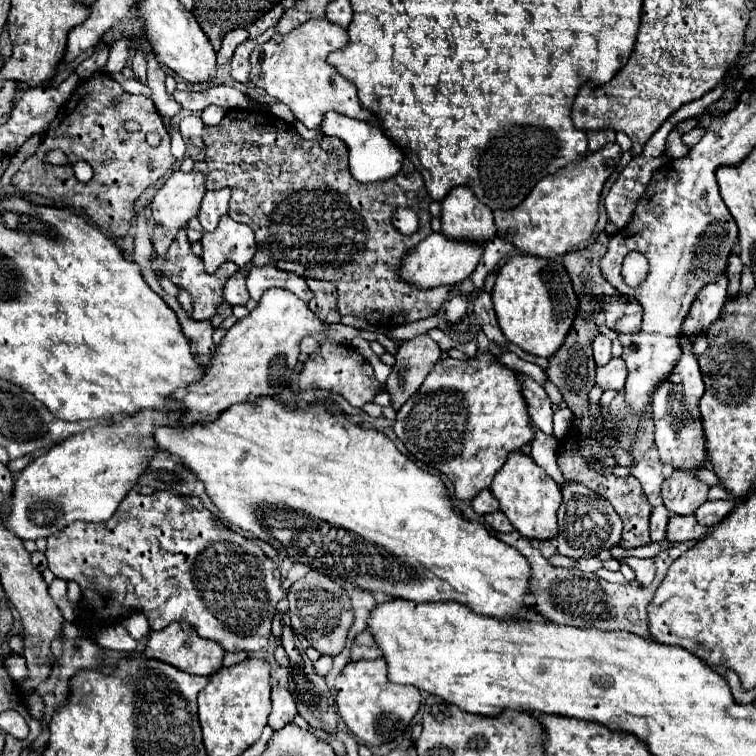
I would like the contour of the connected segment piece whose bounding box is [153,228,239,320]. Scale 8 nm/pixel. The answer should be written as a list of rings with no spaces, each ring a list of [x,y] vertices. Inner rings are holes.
[[[181,228],[177,238],[173,240],[173,244],[169,246],[165,258],[153,254],[153,272],[155,272],[155,276],[167,276],[175,286],[179,286],[179,288],[183,288],[191,294],[191,298],[193,298],[193,318],[195,320],[209,320],[217,312],[217,306],[223,302],[223,286],[225,286],[227,278],[231,278],[237,270],[239,270],[237,264],[225,262],[215,274],[207,274],[203,270],[203,260],[199,256],[195,256],[193,250],[189,248],[187,228]]]

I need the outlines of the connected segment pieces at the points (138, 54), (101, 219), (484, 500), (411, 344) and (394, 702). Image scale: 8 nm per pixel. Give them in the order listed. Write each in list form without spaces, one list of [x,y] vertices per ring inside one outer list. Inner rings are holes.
[[[135,50],[135,54],[133,54],[133,60],[131,60],[131,68],[133,68],[135,80],[139,80],[141,84],[145,84],[145,82],[147,82],[147,78],[145,78],[147,60],[145,60],[145,54],[143,54],[141,50]]]
[[[97,72],[93,78],[81,82],[73,96],[61,106],[57,118],[47,128],[41,146],[21,164],[11,182],[21,192],[41,194],[55,202],[63,202],[61,206],[73,208],[79,216],[89,218],[113,236],[125,236],[135,214],[135,200],[145,188],[167,176],[175,162],[177,160],[171,154],[171,136],[167,134],[155,104],[145,96],[127,94],[121,84],[109,78],[109,74]],[[125,120],[137,120],[141,130],[133,134],[125,132]],[[147,132],[157,132],[161,136],[161,144],[157,148],[151,148],[145,142]],[[51,148],[61,148],[67,154],[69,164],[45,164],[45,152]],[[77,160],[85,160],[93,168],[93,178],[87,184],[81,184],[73,174],[73,164]]]
[[[481,490],[477,494],[477,498],[471,502],[471,506],[473,506],[473,510],[479,516],[485,516],[485,514],[491,514],[491,512],[497,512],[499,510],[499,502],[495,500],[495,496],[489,490]]]
[[[419,334],[413,340],[407,340],[397,350],[395,366],[387,378],[387,392],[391,396],[391,408],[399,410],[411,394],[415,394],[425,376],[433,370],[439,360],[441,350],[429,334]]]
[[[383,658],[349,662],[337,676],[333,694],[339,708],[339,716],[343,718],[351,734],[371,746],[391,742],[403,728],[409,726],[411,718],[421,706],[421,694],[417,688],[397,686],[389,682]]]

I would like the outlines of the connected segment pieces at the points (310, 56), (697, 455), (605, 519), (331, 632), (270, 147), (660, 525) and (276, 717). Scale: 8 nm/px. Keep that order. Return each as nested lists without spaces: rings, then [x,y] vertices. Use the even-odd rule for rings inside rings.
[[[327,18],[309,20],[287,36],[275,34],[251,52],[249,82],[263,88],[277,102],[287,104],[295,118],[307,128],[319,128],[327,110],[341,112],[355,120],[373,120],[373,114],[359,104],[355,84],[343,78],[325,60],[329,52],[345,48],[347,42],[347,30],[343,30],[339,24],[329,22]]]
[[[681,338],[681,358],[677,360],[677,366],[673,366],[673,374],[669,374],[669,378],[663,382],[663,386],[657,386],[657,390],[653,392],[653,420],[655,420],[655,444],[657,450],[661,454],[661,462],[665,464],[673,464],[675,468],[693,472],[695,468],[705,464],[705,434],[703,434],[703,420],[699,414],[699,400],[703,396],[703,378],[699,372],[699,362],[697,356],[691,352],[693,342],[689,342],[689,338]]]
[[[565,482],[563,486],[563,504],[559,508],[559,536],[557,536],[557,550],[569,558],[589,558],[595,556],[597,550],[611,548],[613,542],[621,540],[623,522],[613,510],[611,502],[593,494],[583,484]]]
[[[311,570],[305,578],[297,580],[289,588],[287,600],[289,600],[289,622],[291,622],[291,628],[297,634],[305,636],[309,640],[309,644],[319,654],[325,654],[325,656],[341,654],[341,650],[345,648],[347,632],[349,632],[351,624],[353,624],[353,608],[351,608],[349,594],[343,588],[339,588],[325,574],[319,574],[315,570]]]
[[[265,110],[227,112],[219,126],[205,126],[203,142],[207,150],[205,162],[209,166],[207,190],[231,186],[229,216],[237,222],[247,224],[255,232],[257,254],[251,260],[253,266],[269,264],[303,278],[329,280],[337,286],[337,306],[341,316],[353,314],[365,320],[373,320],[379,328],[395,328],[435,316],[439,312],[449,294],[447,286],[417,290],[401,282],[399,278],[403,256],[409,252],[411,246],[431,234],[431,198],[423,186],[421,174],[415,170],[409,158],[403,160],[399,174],[389,178],[389,182],[361,184],[349,174],[349,156],[345,150],[345,142],[329,136],[323,136],[321,140],[303,140],[291,124],[275,118],[271,112]],[[329,154],[335,154],[335,160],[329,160]],[[399,206],[413,208],[419,214],[421,226],[411,236],[403,236],[391,224],[391,214]]]
[[[657,506],[651,512],[649,518],[649,528],[651,528],[651,542],[661,542],[665,540],[665,530],[667,530],[667,522],[669,522],[669,510],[665,510],[665,506]]]
[[[275,684],[271,688],[271,702],[273,702],[273,712],[269,716],[269,726],[273,730],[281,730],[287,722],[291,722],[297,716],[295,702],[293,702],[289,690],[281,684]]]

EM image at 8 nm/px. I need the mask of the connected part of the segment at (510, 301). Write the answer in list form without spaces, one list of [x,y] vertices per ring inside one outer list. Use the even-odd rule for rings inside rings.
[[[525,254],[507,258],[497,274],[491,296],[505,338],[527,354],[541,358],[551,358],[561,348],[561,342],[565,342],[565,334],[569,334],[573,318],[577,316],[577,296],[561,260]]]

